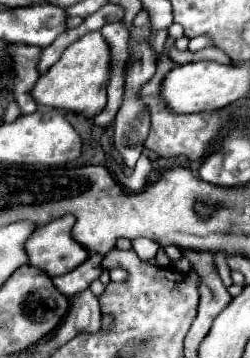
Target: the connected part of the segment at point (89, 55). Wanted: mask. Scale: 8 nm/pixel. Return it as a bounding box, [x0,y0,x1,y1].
[31,31,111,117]

